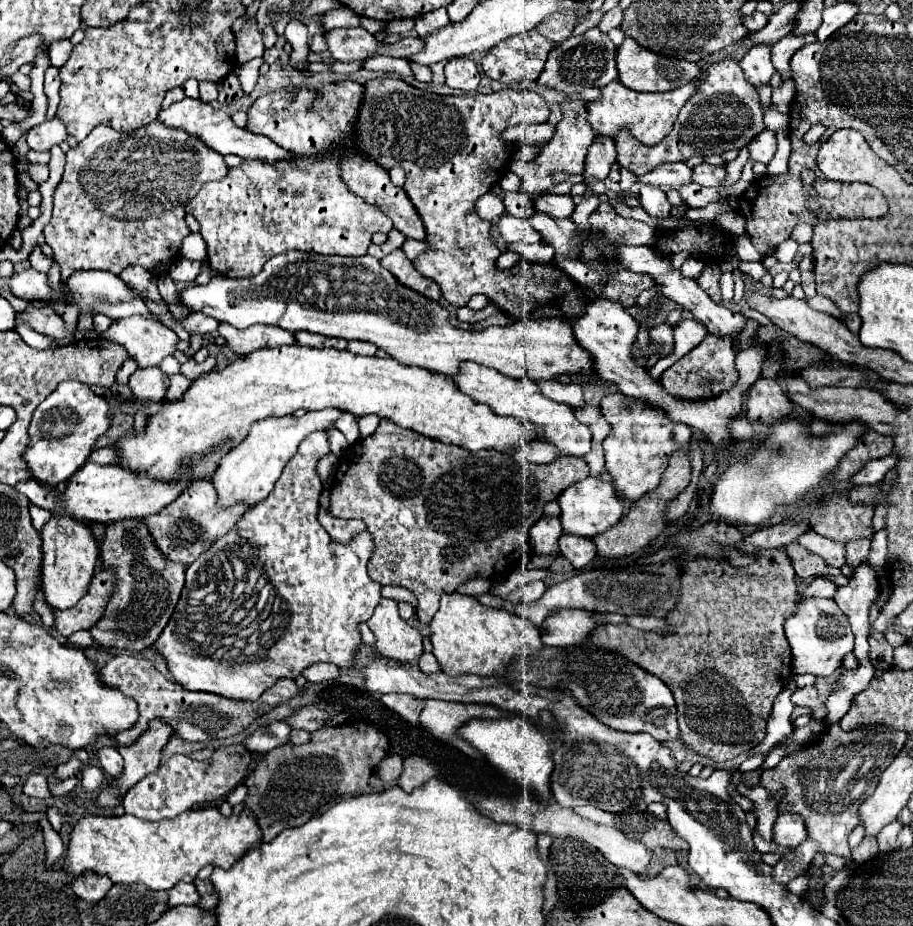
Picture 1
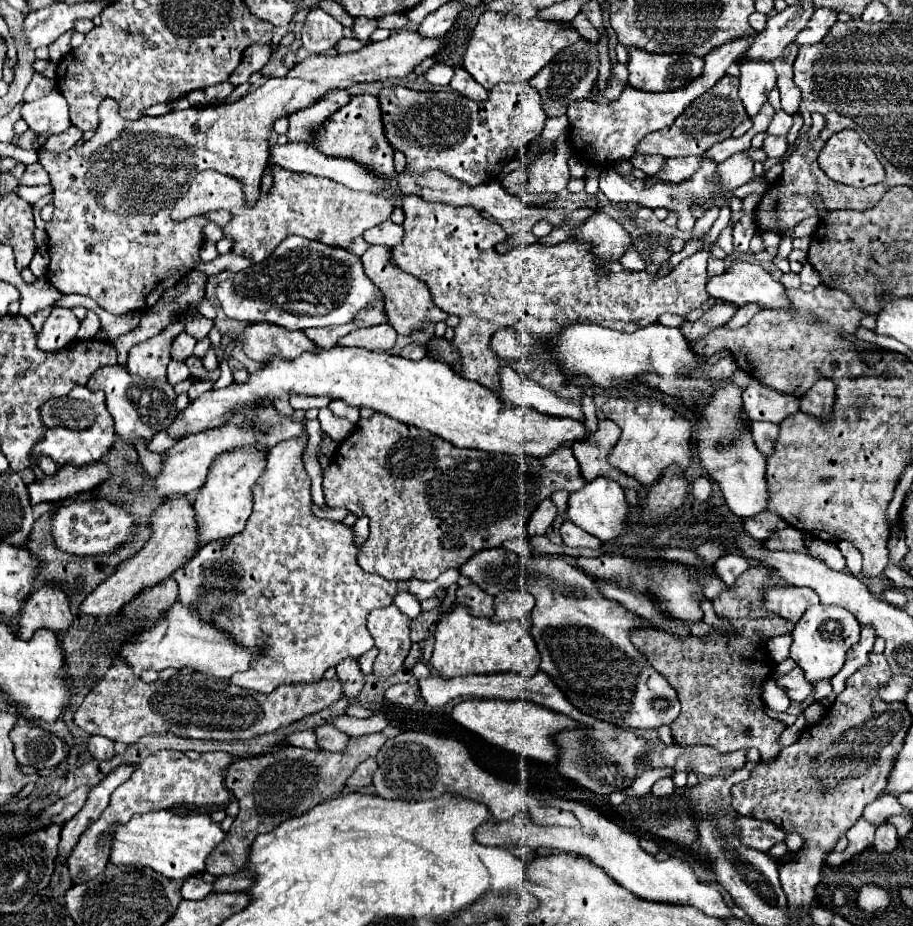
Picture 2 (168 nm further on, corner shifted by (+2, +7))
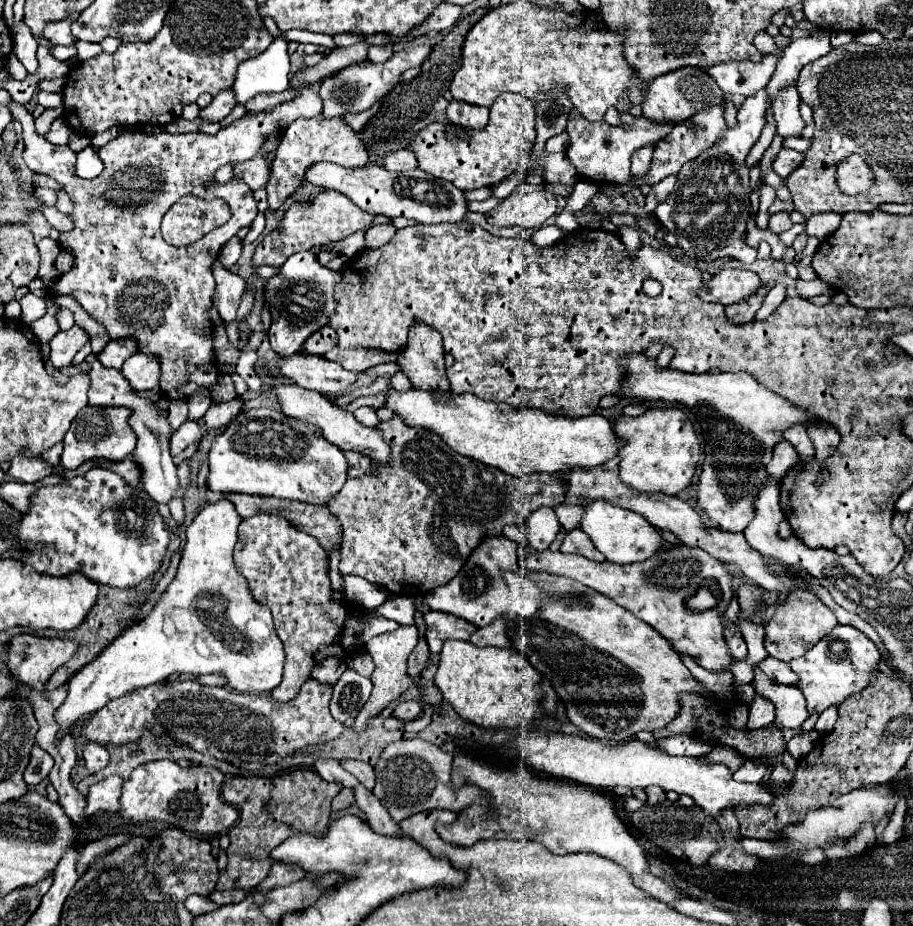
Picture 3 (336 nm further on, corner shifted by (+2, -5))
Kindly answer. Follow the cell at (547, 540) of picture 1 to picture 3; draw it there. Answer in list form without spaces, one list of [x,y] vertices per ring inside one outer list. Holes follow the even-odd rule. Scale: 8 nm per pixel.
[[[539,507],[523,523],[523,531],[527,535],[527,541],[535,551],[549,549],[555,535],[559,533],[559,529],[561,529],[559,519],[551,507]]]

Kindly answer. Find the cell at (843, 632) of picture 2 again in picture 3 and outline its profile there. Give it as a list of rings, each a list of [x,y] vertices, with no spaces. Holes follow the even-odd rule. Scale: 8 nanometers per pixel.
[[[837,625],[835,631],[831,631],[827,639],[821,639],[811,651],[795,661],[789,661],[789,667],[799,677],[795,687],[801,689],[803,697],[807,699],[807,711],[813,715],[823,713],[829,707],[841,705],[851,695],[861,693],[871,683],[873,675],[879,673],[879,661],[881,653],[871,639],[867,639],[855,627]]]

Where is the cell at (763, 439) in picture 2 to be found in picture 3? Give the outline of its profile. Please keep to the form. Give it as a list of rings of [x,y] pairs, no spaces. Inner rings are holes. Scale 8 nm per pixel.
[[[781,441],[781,443],[775,447],[775,451],[773,451],[773,459],[771,459],[771,463],[767,465],[767,471],[769,471],[771,477],[781,479],[789,469],[795,467],[797,461],[799,461],[799,457],[797,457],[795,447],[793,447],[789,441]]]

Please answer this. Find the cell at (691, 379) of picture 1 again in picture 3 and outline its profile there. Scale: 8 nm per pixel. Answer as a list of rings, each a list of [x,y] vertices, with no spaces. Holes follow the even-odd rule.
[[[777,283],[777,285],[767,293],[761,309],[757,311],[757,319],[767,319],[767,317],[773,313],[773,309],[775,309],[779,303],[783,303],[783,301],[785,301],[785,285],[783,285],[783,283]]]

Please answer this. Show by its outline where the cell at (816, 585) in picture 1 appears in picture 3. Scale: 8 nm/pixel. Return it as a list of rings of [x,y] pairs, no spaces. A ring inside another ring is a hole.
[[[803,589],[791,591],[787,603],[783,605],[783,611],[779,611],[779,615],[775,615],[773,623],[767,623],[765,649],[771,657],[789,663],[791,659],[801,657],[807,649],[817,645],[837,625],[839,623],[837,623],[837,617],[833,615],[833,611],[827,605],[823,605],[811,591],[803,591]]]

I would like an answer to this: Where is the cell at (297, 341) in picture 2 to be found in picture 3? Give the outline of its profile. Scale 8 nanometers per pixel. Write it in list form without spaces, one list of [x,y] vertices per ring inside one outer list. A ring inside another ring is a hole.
[[[295,353],[287,359],[281,359],[279,371],[287,381],[297,383],[299,387],[313,389],[321,395],[331,393],[331,399],[349,393],[349,387],[357,381],[355,373],[307,353]]]

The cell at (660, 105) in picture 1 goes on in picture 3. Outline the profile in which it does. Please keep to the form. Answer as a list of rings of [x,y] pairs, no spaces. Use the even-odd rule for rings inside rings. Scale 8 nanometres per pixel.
[[[571,109],[569,113],[569,125],[567,125],[567,133],[571,139],[571,145],[567,149],[567,157],[573,163],[573,167],[577,169],[577,175],[581,179],[591,179],[595,183],[627,183],[627,179],[631,177],[629,171],[629,157],[637,147],[645,147],[645,145],[655,145],[657,141],[661,141],[663,137],[667,137],[667,133],[673,127],[667,127],[667,123],[651,123],[643,117],[635,119],[635,123],[631,125],[621,125],[621,127],[613,127],[607,121],[587,121],[579,109]]]

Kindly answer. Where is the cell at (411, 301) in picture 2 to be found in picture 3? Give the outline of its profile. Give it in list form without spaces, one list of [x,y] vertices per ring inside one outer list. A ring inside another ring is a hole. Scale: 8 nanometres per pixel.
[[[419,323],[409,331],[407,347],[397,355],[399,371],[403,371],[415,389],[445,391],[449,393],[449,381],[443,363],[441,335]]]

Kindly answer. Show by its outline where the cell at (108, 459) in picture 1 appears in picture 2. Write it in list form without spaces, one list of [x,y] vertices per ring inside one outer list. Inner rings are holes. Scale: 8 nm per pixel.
[[[161,431],[161,433],[157,433],[157,435],[147,443],[147,449],[149,449],[149,451],[155,451],[155,453],[163,453],[163,451],[171,449],[175,443],[177,443],[177,441],[173,441],[165,431]]]

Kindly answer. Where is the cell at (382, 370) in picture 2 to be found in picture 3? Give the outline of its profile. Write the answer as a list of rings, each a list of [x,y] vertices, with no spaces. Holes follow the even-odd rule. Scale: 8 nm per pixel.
[[[413,387],[403,393],[391,389],[385,405],[403,417],[407,425],[421,425],[439,433],[453,451],[511,475],[569,473],[575,467],[597,467],[613,459],[623,445],[609,419],[595,413],[571,419],[539,409],[515,409],[507,403],[483,401],[475,395],[419,391]]]

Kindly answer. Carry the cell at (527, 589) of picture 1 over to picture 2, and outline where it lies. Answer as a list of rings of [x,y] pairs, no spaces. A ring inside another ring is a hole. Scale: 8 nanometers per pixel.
[[[501,591],[495,595],[495,621],[511,621],[527,617],[533,611],[535,599],[527,591]]]

